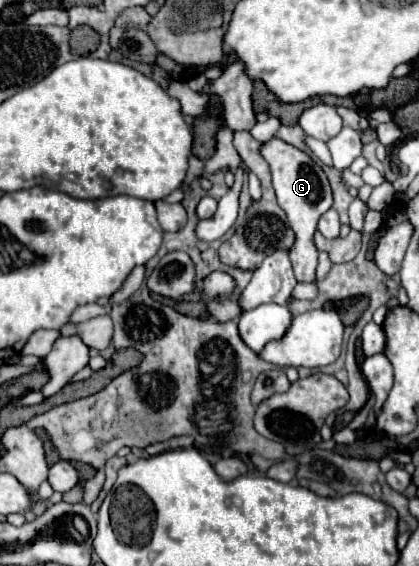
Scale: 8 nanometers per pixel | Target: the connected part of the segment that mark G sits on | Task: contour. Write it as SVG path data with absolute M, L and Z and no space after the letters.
M279 138L267 140L261 146L259 154L265 158L265 162L271 168L273 188L275 188L279 206L287 214L287 220L289 220L289 224L295 232L295 244L289 250L289 254L303 254L303 268L301 266L293 268L293 272L297 272L297 282L315 282L319 250L313 244L313 234L317 232L317 220L333 204L333 194L331 194L329 180L327 180L323 168L317 162L313 162L313 158L309 154L305 154L303 150L283 142Z

